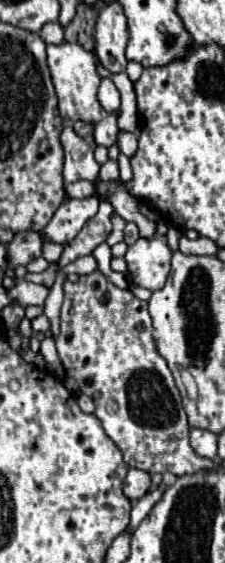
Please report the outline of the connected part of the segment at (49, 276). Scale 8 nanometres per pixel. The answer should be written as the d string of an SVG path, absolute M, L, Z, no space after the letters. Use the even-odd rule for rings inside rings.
M51 264L49 270L45 270L45 272L41 272L41 274L27 274L25 278L27 278L29 282L41 284L41 286L45 286L45 288L51 288L53 282L55 282L55 268L57 268L57 266Z

